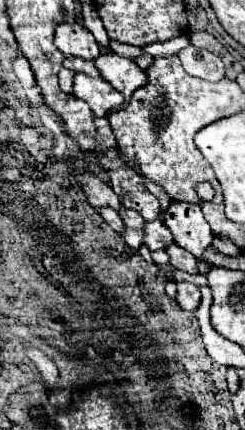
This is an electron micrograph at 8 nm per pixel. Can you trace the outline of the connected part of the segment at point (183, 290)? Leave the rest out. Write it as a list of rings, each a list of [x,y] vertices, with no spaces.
[[[176,283],[176,289],[178,289],[178,295],[176,295],[176,301],[182,309],[194,313],[200,305],[200,289],[192,283]]]

